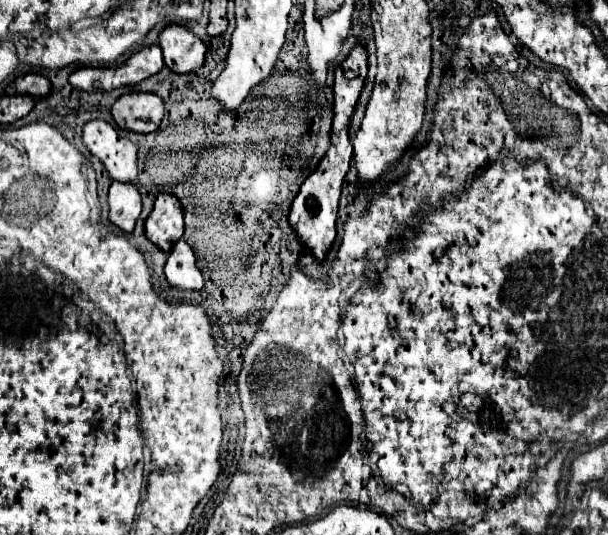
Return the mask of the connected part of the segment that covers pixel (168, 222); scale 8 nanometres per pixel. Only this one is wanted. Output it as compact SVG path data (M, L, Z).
M162 193L156 197L154 209L148 215L146 223L146 237L164 253L174 247L174 243L182 237L184 233L184 223L182 223L182 207L174 195Z

